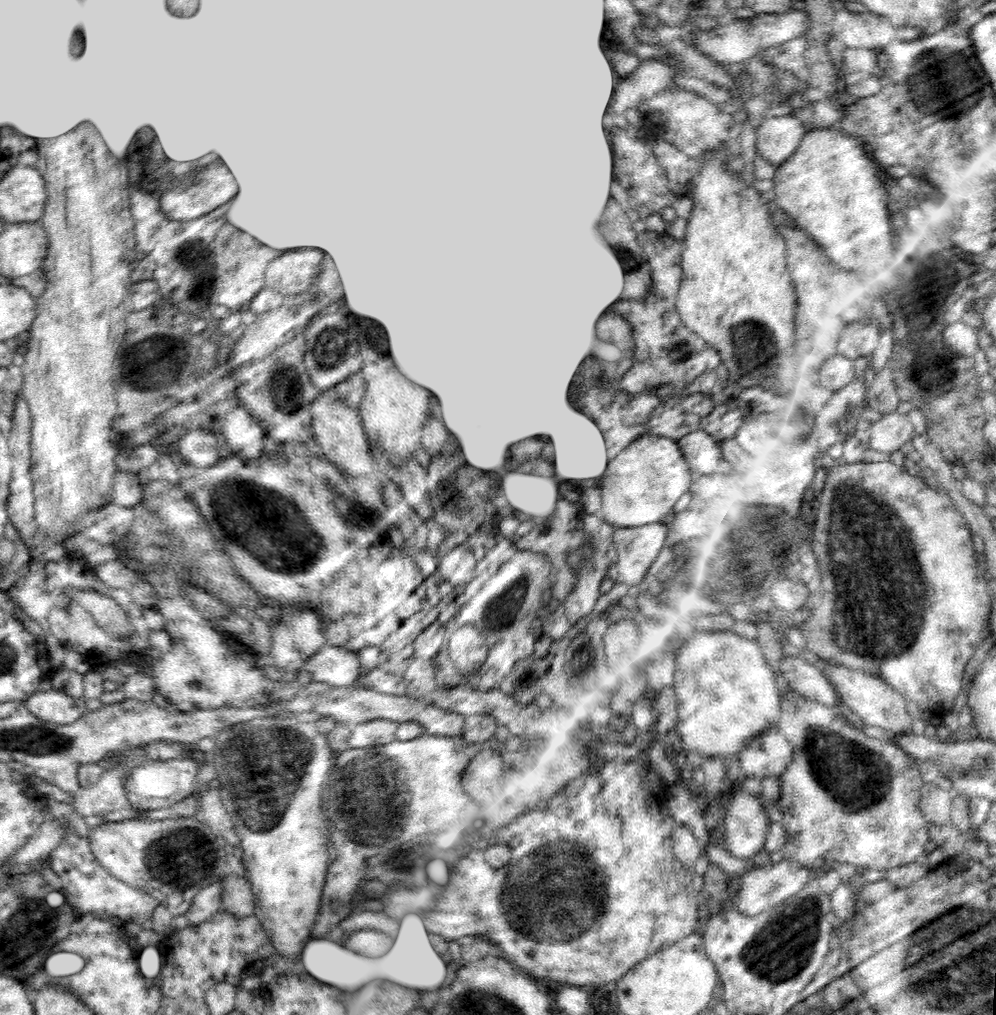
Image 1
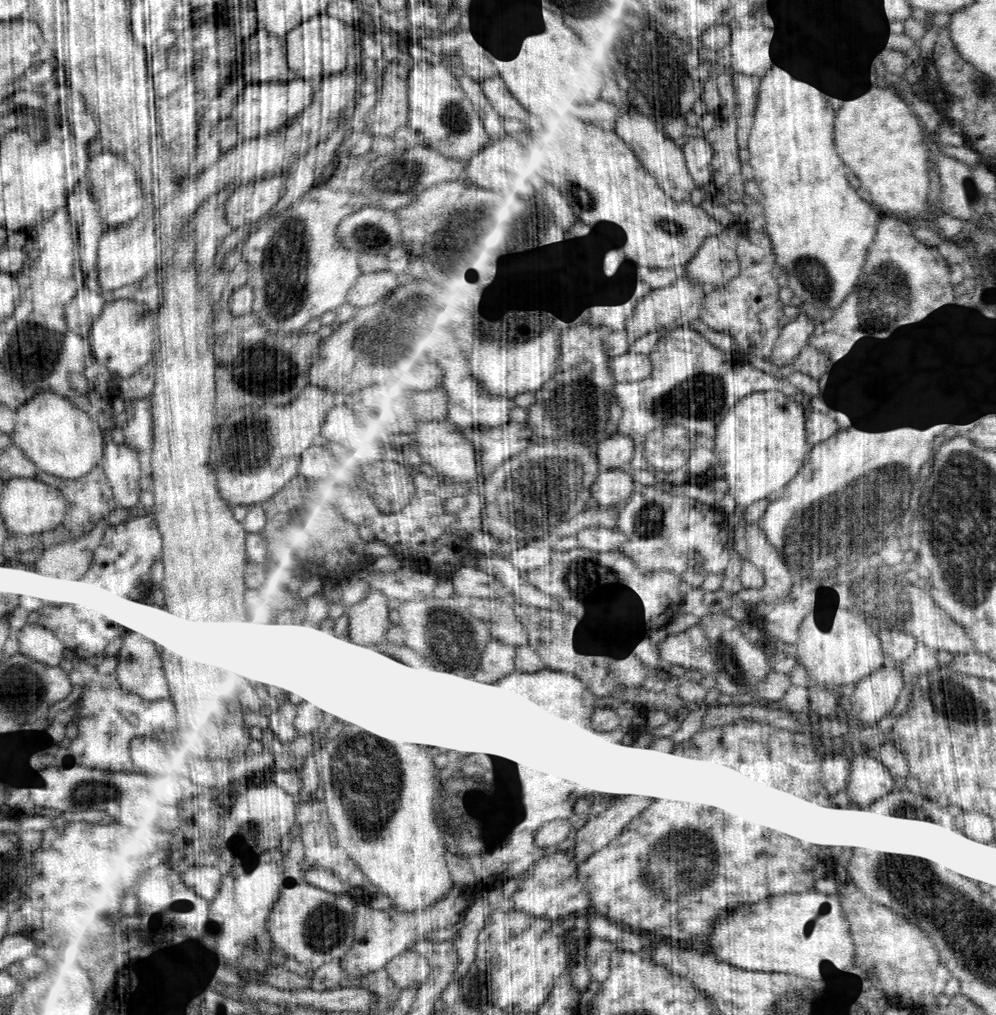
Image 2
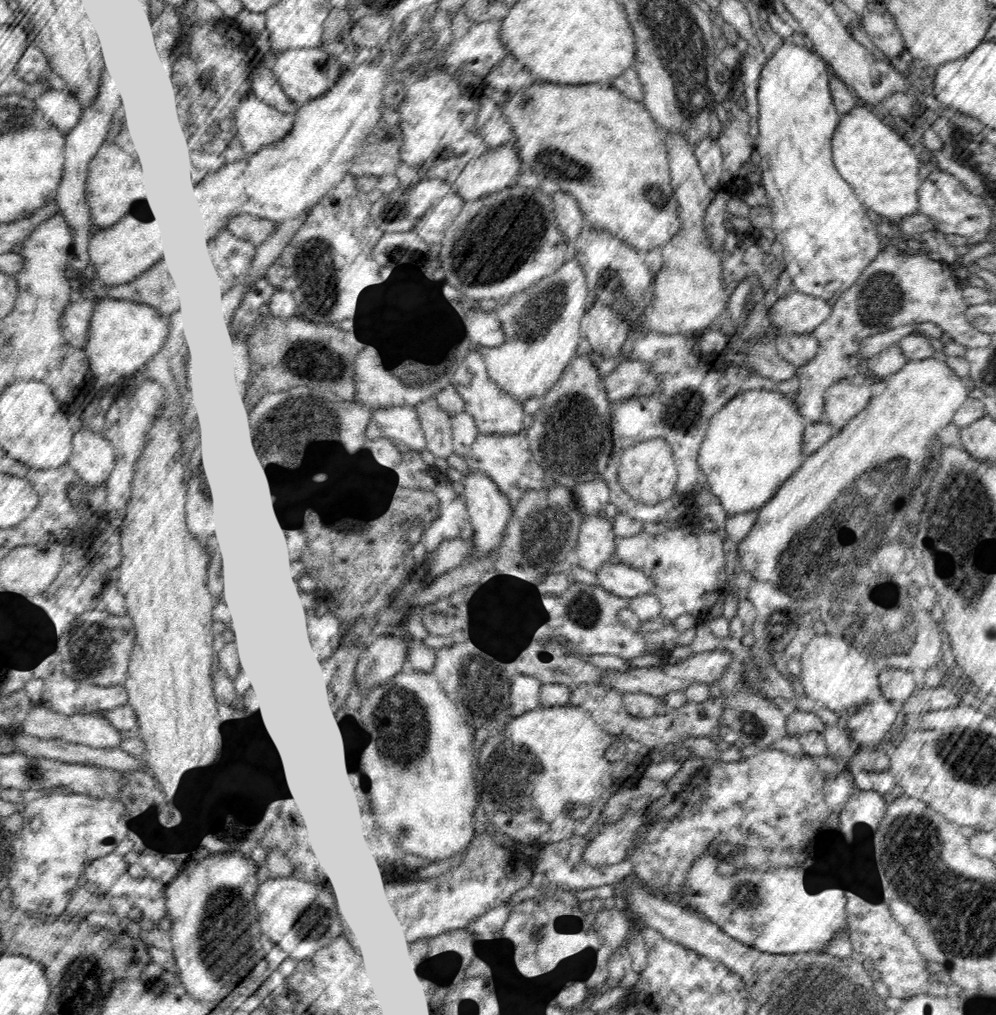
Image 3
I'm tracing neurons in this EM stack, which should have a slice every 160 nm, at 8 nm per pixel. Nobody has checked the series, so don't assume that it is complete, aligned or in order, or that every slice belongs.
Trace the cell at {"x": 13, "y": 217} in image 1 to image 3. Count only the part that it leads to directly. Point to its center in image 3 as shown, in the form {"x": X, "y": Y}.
{"x": 215, "y": 71}

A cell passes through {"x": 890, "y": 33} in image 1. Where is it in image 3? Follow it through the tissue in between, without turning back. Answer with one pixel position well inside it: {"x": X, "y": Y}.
{"x": 881, "y": 28}

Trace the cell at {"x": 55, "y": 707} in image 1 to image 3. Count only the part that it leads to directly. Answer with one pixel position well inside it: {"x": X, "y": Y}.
{"x": 92, "y": 730}

